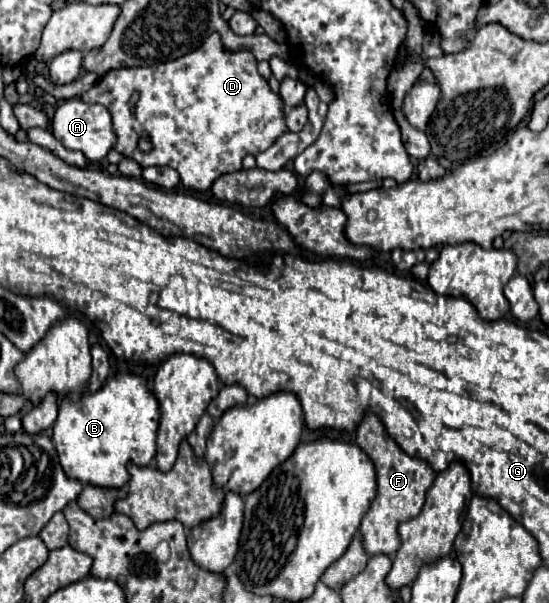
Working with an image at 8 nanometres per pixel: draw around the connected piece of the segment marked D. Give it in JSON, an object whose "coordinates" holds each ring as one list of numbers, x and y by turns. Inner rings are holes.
{"coordinates":[[212,34,198,50,172,60,162,62,154,66,136,66,136,68,116,68,110,70,98,84,94,84,88,92,84,92,80,98,90,104,104,104,114,122,114,130,118,136,116,150,124,156,136,160,142,168,148,166,170,166,178,170,182,184,190,190,208,190,212,182,220,174,236,172,242,168,244,156,260,154,266,148,270,148,284,132,288,132,286,126,286,114,284,114,284,100,274,94,268,86,268,82,258,74,256,68,258,60,252,52,228,52,222,48,220,36],[128,90,138,90,140,100,136,114,128,110],[146,132,150,140,154,140,154,150,150,154,144,154,138,150,140,134]]}

